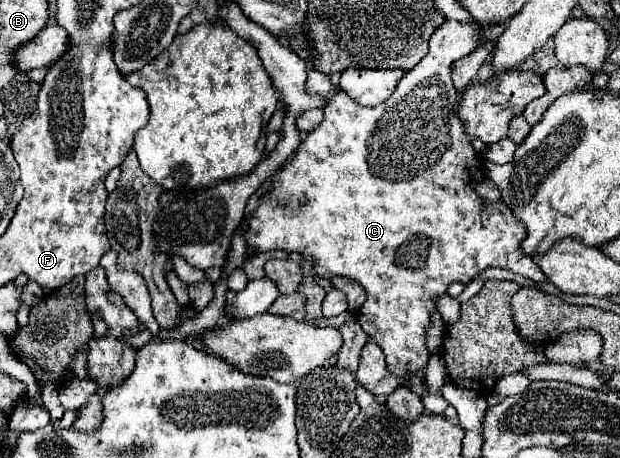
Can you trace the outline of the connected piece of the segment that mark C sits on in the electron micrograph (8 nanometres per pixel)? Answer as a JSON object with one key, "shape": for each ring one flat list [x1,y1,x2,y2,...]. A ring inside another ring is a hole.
{"shape":[[445,21,441,27,437,27,433,31,435,35,431,35,429,39,429,51,427,55,421,59,421,63,417,63,411,71,407,71,403,75,403,79,399,81,399,87,395,89,395,93,389,97,387,103,379,105,379,107,363,107,355,101,351,101,351,97,347,97,343,91,337,91,327,107,323,109,325,113,325,121,323,125,319,125,317,129,309,131,309,135,301,141,295,157,279,171,279,175,275,175,273,185,269,189,269,193,261,199,261,205,257,207,257,211,251,215,249,219,249,231,247,231,247,245,259,249,259,251,271,251,271,249,283,249,283,251,297,251,303,253,307,257,315,259,315,271,323,277,323,279,333,279,333,277,349,277,351,281,355,281,359,287,365,289,367,299,365,299,365,307,359,309,357,319,363,327,363,331,383,349,385,357,387,357,387,369,401,379,401,385,407,383,407,377,415,375,419,369,423,369,429,361,429,349,427,349,427,329,431,325,431,315,437,311,435,301,439,297,443,297,447,293,447,287,453,281,461,281,461,283,469,283,473,277,477,277,483,269,487,267,503,267,503,269,511,269,513,273,519,273,531,281,547,281,547,277,543,275,543,271,539,271,539,267,535,267,535,261,529,259,527,255,519,255,519,239,523,239,523,227,519,227,519,223,515,223,511,219,511,211,507,211,507,205,503,201,485,201,475,187,481,181,487,181,485,175,485,167,481,167,481,159,477,157,473,145,471,145,471,135,467,135,463,121,457,117,455,113,455,103,457,103,457,91,455,85,451,81,449,75,449,67,453,61,457,61,459,57,465,57,467,53,471,53,471,49,475,49,481,43,481,25,475,27,467,27,463,23,457,21]]}

